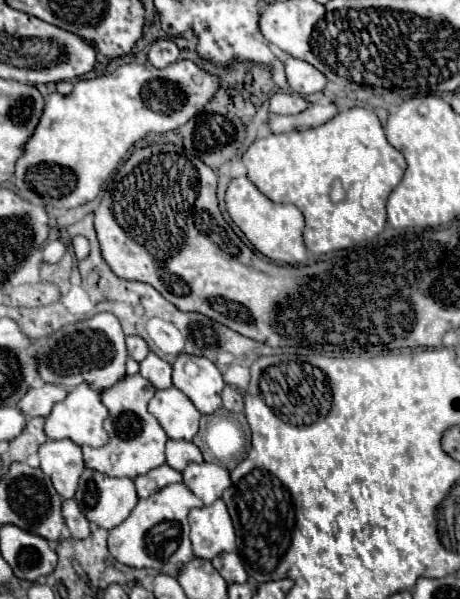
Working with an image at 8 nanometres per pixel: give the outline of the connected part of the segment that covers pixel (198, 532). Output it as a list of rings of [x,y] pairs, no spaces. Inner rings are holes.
[[[221,499],[213,505],[191,509],[189,525],[195,557],[213,559],[219,553],[235,551],[235,529]]]

